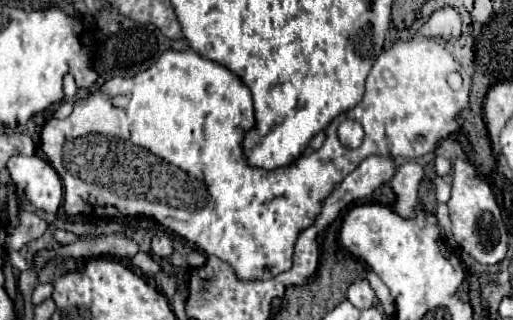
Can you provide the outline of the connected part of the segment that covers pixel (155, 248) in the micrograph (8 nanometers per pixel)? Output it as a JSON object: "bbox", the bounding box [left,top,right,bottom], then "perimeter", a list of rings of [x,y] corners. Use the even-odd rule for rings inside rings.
{"bbox":[151,234,173,258],"perimeter":[[[155,234],[151,238],[151,252],[159,258],[165,258],[169,254],[173,254],[173,242],[167,234]]]}

